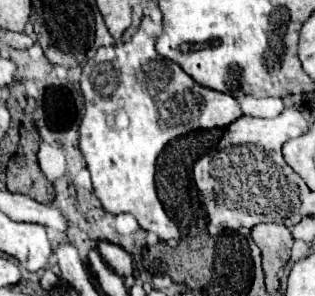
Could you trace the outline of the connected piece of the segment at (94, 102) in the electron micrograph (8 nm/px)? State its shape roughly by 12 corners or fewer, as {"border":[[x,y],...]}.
{"border":[[130,43],[82,69],[80,151],[108,213],[178,239],[156,157],[228,127],[236,99]]}

